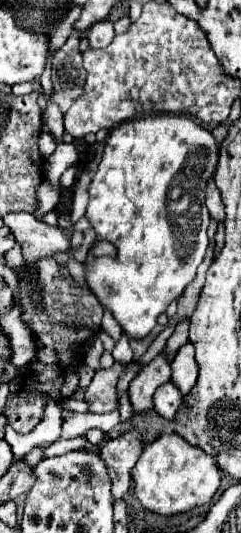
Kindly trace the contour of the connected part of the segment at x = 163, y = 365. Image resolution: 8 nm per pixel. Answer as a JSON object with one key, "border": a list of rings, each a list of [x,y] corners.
{"border":[[[161,351],[151,363],[147,363],[141,373],[131,381],[129,395],[133,403],[133,411],[141,413],[153,407],[153,393],[159,385],[171,381],[171,365],[165,351]]]}

